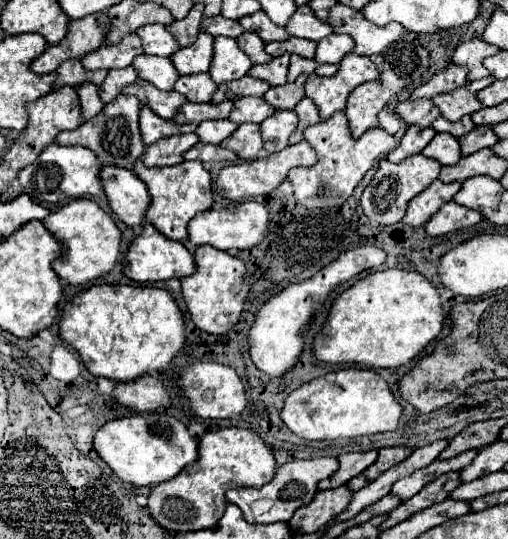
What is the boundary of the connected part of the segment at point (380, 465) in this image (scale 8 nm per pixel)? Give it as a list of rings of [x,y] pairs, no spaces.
[[[398,446],[398,448],[382,448],[382,450],[378,450],[378,460],[376,460],[368,470],[364,470],[364,472],[358,474],[356,478],[348,480],[346,486],[348,486],[352,492],[356,492],[356,490],[360,490],[362,486],[366,486],[368,482],[376,480],[384,470],[388,470],[388,468],[392,468],[394,464],[402,462],[404,458],[408,458],[410,454],[412,454],[412,450],[410,450],[410,448],[404,448],[404,446]]]

